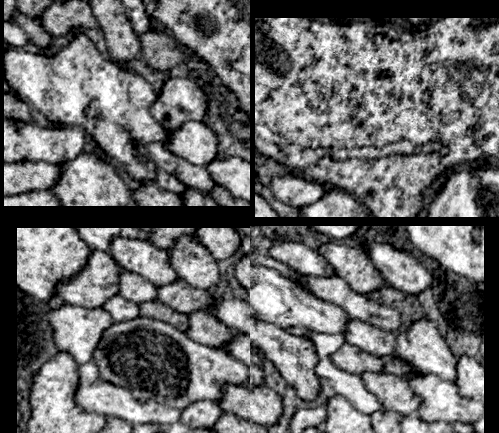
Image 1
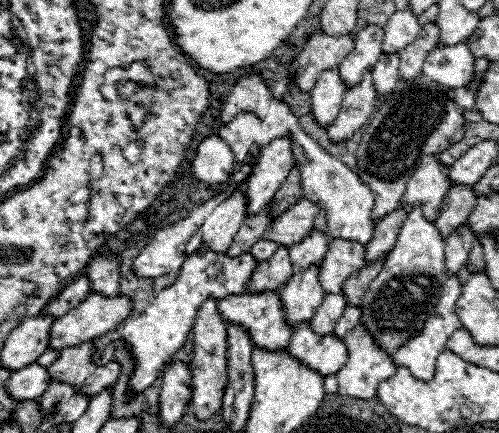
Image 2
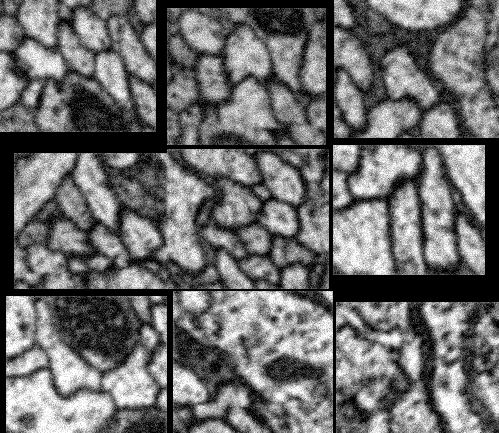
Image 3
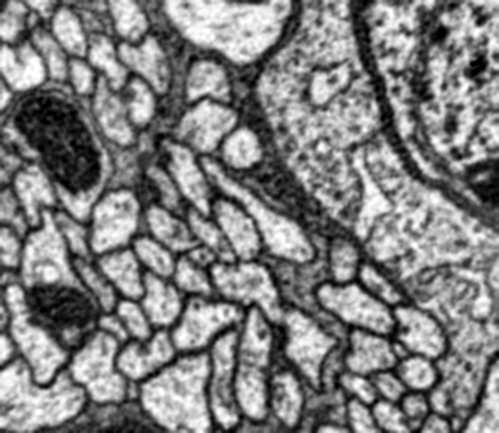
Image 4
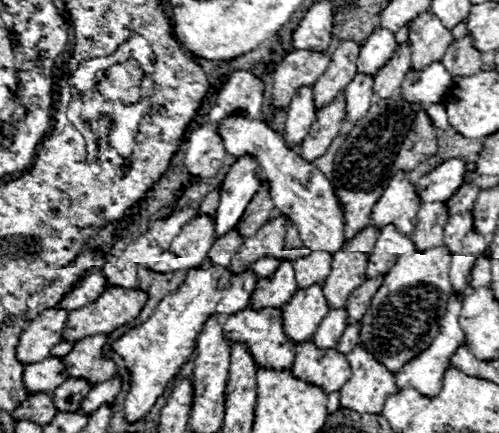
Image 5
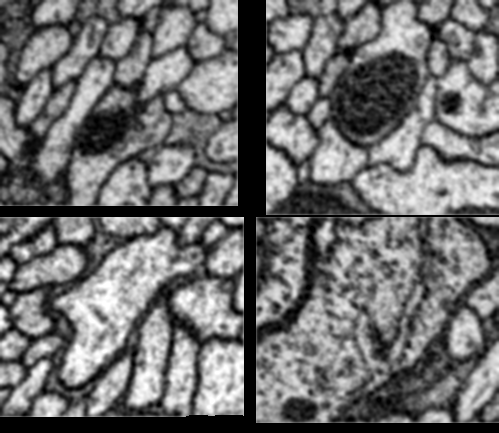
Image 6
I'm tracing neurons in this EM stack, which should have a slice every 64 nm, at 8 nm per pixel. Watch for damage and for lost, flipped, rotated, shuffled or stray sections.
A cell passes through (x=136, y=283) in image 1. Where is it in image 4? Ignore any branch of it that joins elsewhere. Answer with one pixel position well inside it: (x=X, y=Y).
(x=137, y=326)

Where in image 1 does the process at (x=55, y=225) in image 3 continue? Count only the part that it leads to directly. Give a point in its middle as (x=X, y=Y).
(x=220, y=239)

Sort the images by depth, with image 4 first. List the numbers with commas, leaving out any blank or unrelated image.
4, 2, 5, 3, 6, 1

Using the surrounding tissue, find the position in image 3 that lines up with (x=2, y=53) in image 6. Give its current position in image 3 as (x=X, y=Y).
(x=390, y=66)

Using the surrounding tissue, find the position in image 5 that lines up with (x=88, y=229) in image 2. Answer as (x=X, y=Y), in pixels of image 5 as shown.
(x=80, y=219)

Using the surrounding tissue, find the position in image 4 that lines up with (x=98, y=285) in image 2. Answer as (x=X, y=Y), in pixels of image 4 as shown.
(x=356, y=278)

